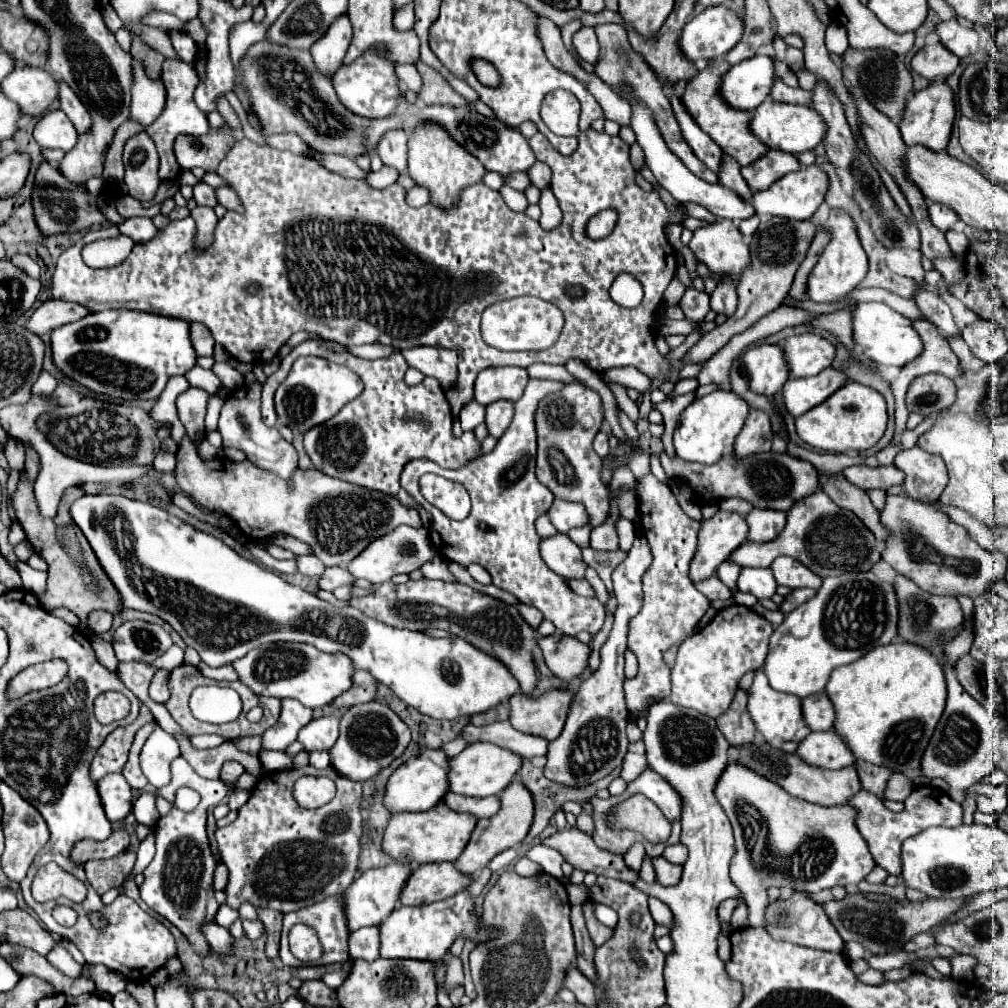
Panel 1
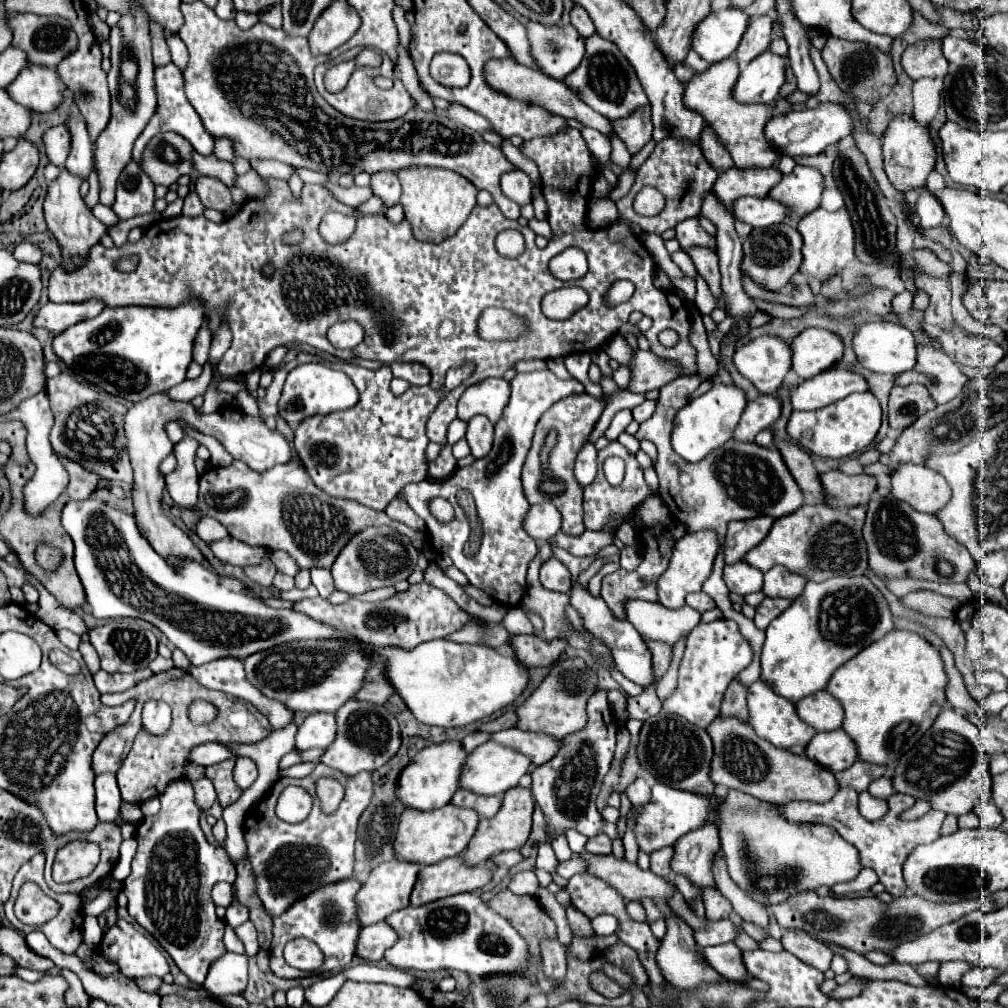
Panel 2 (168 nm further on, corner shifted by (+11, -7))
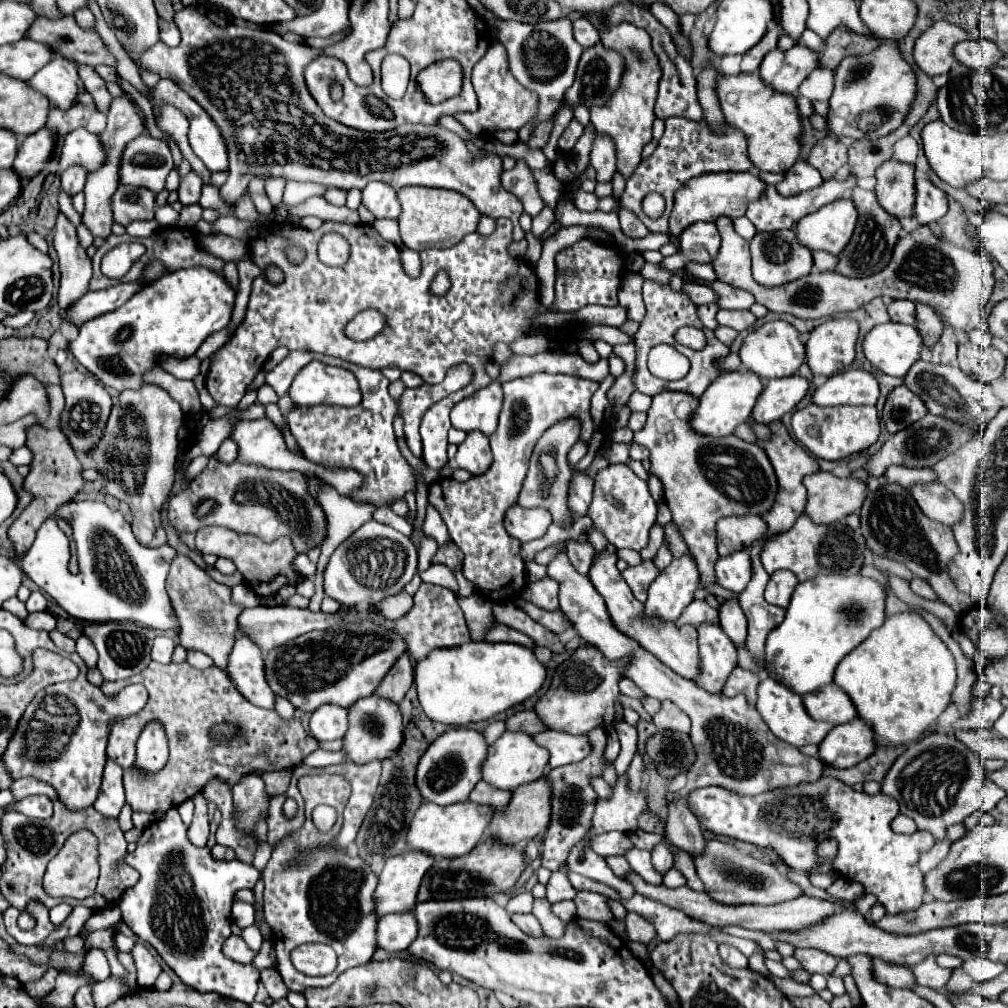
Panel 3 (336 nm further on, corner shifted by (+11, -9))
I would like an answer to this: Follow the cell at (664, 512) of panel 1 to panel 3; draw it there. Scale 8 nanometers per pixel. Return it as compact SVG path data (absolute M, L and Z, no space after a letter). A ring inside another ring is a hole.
M645 560L639 566L629 566L621 572L629 588L633 590L635 598L647 600L647 588L649 584L659 576L659 568L653 564L653 560Z

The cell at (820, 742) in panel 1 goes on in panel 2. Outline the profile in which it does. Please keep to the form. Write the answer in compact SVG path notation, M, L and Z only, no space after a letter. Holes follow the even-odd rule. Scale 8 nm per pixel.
M843 728L815 734L807 744L805 756L833 774L847 770L859 758L855 742L847 736L847 732L843 732Z

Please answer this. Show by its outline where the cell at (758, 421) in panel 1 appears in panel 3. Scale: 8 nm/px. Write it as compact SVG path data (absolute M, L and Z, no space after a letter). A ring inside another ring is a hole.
M801 376L775 378L767 382L765 390L757 398L751 420L765 426L775 420L781 420L783 414L791 412L803 400L807 390L809 390L809 382Z

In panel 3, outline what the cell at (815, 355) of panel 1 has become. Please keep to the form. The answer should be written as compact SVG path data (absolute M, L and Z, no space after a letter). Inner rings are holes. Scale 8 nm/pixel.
M829 320L817 326L805 342L805 362L815 376L833 376L855 358L859 324L855 320Z

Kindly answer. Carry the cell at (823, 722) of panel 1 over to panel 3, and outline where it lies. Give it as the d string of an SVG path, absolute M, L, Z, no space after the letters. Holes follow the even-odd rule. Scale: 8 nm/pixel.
M835 684L825 686L823 690L805 694L803 704L805 704L807 714L813 720L831 722L835 726L857 718L851 698L847 698L847 694L843 694L843 690L839 690L839 686L835 686Z

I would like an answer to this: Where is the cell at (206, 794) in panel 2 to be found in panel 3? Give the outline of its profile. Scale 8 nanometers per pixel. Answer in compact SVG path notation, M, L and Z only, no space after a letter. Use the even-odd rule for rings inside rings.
M197 794L197 796L193 796L193 802L195 802L195 814L193 814L193 822L189 826L189 838L197 846L203 846L207 842L207 836L209 836L207 800L203 798L203 794Z

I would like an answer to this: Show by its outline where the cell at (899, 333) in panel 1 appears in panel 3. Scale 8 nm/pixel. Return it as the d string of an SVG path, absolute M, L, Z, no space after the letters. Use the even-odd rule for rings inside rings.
M879 324L863 340L865 358L889 376L905 376L919 360L923 340L913 326Z

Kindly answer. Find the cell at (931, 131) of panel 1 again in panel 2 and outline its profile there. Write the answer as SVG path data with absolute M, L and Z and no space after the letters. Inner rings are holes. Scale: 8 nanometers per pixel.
M897 116L889 124L883 136L883 160L885 160L885 174L895 190L905 194L905 192L923 188L929 172L935 166L935 144L929 136L927 126L917 124L909 116Z

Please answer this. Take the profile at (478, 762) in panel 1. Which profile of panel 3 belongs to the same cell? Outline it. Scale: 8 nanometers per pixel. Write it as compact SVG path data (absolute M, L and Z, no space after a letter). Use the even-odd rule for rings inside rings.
M503 732L503 736L489 746L487 758L483 762L483 782L499 790L515 790L517 786L533 782L539 776L543 776L545 766L547 766L547 752L541 746L535 746L529 734Z

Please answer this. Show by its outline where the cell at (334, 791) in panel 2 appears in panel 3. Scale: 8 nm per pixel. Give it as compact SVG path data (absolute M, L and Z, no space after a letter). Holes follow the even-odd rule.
M305 776L299 780L299 792L305 798L305 824L301 830L283 840L275 850L267 868L263 870L265 890L263 890L263 906L265 920L273 928L275 954L277 954L277 970L283 976L285 984L293 992L303 992L309 986L329 986L341 970L359 966L369 962L375 952L375 906L373 906L373 890L377 886L377 876L373 870L361 860L351 858L343 850L329 848L329 842L335 838L341 826L341 814L349 800L351 788L343 776ZM327 804L337 810L337 822L331 832L321 832L313 820L311 812L315 806ZM305 942L323 942L329 944L337 952L337 968L329 976L311 978L297 972L289 960L289 954L295 946Z

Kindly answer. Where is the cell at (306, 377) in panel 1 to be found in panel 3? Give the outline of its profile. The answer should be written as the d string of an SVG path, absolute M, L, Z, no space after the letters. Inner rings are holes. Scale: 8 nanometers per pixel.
M309 362L301 372L295 376L289 396L295 406L315 406L315 404L327 404L327 406L357 406L361 402L361 390L355 380L355 376L345 368L333 368L323 362Z

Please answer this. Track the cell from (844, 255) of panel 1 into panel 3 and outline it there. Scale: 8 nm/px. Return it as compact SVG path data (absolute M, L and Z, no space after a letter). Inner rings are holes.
M847 198L835 200L817 212L801 218L797 222L797 240L801 246L815 250L825 250L829 254L841 254L851 240L857 222L857 210Z

